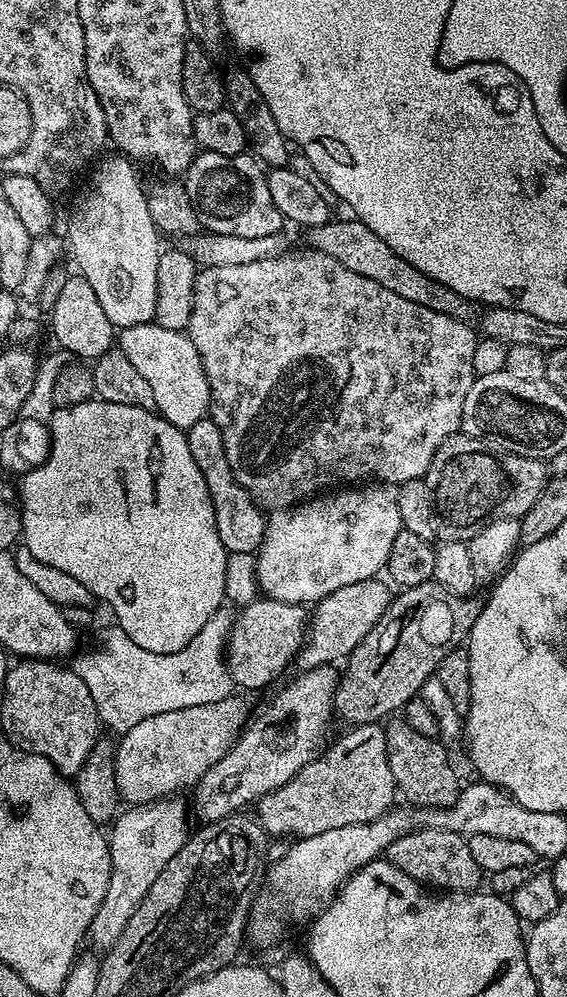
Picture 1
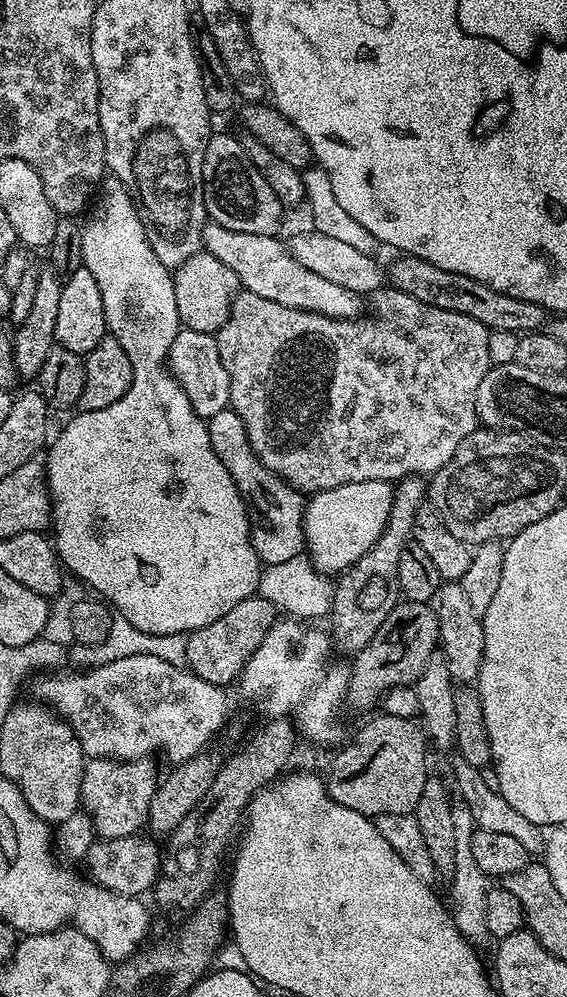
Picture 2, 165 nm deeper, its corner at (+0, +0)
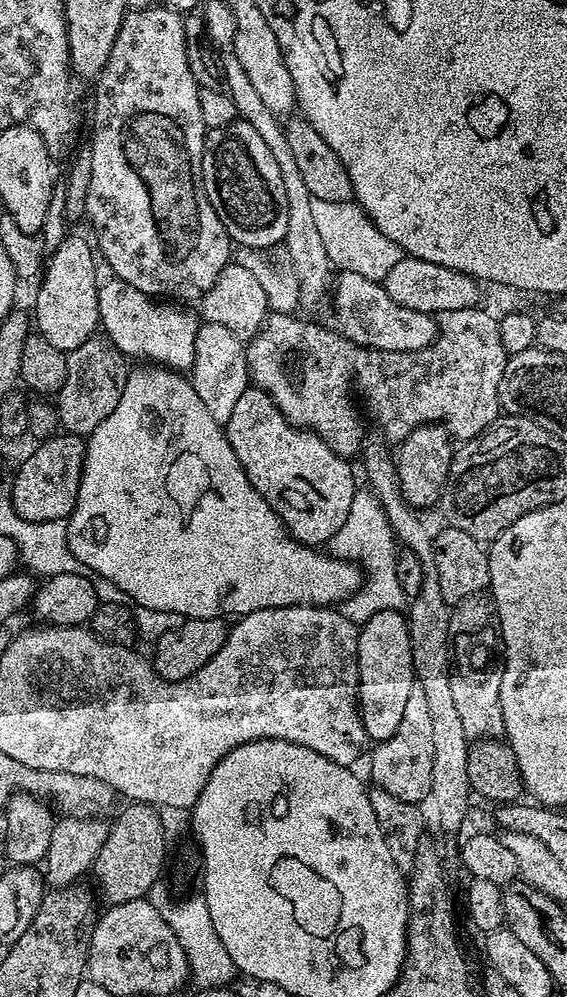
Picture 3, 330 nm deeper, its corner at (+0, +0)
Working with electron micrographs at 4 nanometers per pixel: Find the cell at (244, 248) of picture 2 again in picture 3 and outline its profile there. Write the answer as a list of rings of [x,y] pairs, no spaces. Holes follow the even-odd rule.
[[[341,271],[335,277],[330,292],[330,312],[336,315],[335,327],[347,340],[360,344],[363,348],[377,348],[391,352],[413,352],[422,350],[436,341],[438,320],[435,315],[406,310],[398,306],[390,294],[386,294],[383,283],[371,280],[362,274]]]

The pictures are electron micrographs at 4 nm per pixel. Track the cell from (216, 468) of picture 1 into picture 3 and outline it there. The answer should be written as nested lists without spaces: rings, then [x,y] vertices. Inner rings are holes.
[[[250,386],[234,402],[234,411],[226,425],[228,441],[238,454],[238,462],[242,462],[242,470],[246,470],[246,478],[266,498],[266,502],[282,518],[282,522],[288,528],[288,533],[299,544],[324,546],[331,541],[332,535],[346,522],[346,514],[350,514],[350,502],[354,502],[354,494],[358,491],[356,476],[345,457],[340,456],[318,434],[302,428],[296,428],[278,410],[276,403],[255,386]]]

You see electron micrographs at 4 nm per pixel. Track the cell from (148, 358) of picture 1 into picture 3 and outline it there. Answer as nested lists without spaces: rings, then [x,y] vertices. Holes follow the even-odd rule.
[[[207,322],[201,323],[198,338],[194,338],[194,362],[190,369],[190,379],[198,398],[206,402],[206,410],[214,414],[221,426],[227,425],[234,402],[250,387],[248,375],[248,353],[245,341],[239,340],[226,326]]]

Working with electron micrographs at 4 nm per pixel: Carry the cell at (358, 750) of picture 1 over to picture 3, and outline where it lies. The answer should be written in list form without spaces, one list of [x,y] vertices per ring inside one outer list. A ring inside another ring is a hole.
[[[417,686],[410,690],[410,699],[406,702],[406,710],[402,713],[402,722],[398,722],[398,730],[390,734],[390,738],[379,741],[372,752],[372,761],[368,768],[372,771],[372,784],[384,788],[386,794],[394,794],[394,798],[402,798],[402,802],[419,805],[426,799],[430,790],[433,773],[433,719],[430,718],[429,703],[426,695]]]

